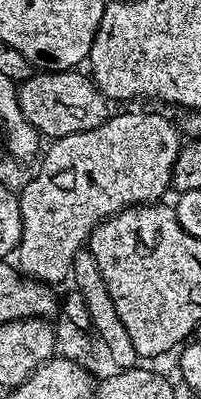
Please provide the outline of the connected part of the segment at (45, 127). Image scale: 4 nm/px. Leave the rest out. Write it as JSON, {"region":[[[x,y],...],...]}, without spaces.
{"region":[[[56,70],[53,72],[34,72],[28,80],[17,87],[18,107],[22,116],[47,139],[72,136],[76,132],[88,132],[96,128],[108,117],[108,99],[85,73],[73,70]]]}

